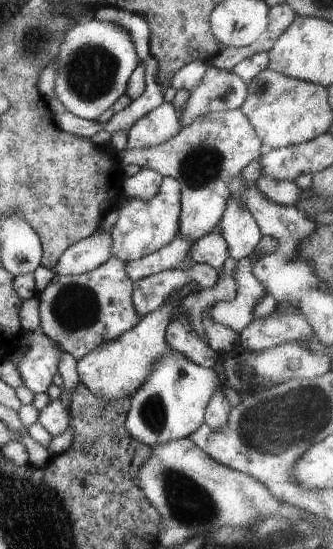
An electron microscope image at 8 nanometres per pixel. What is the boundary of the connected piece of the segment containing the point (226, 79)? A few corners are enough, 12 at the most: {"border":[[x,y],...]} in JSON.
{"border":[[208,62],[176,113],[184,128],[208,113],[239,108],[246,82]]}

